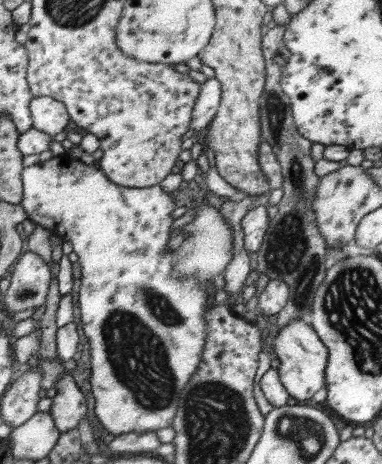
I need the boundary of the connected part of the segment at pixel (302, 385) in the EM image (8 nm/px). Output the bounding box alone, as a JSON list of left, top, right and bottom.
[273,318,328,401]

